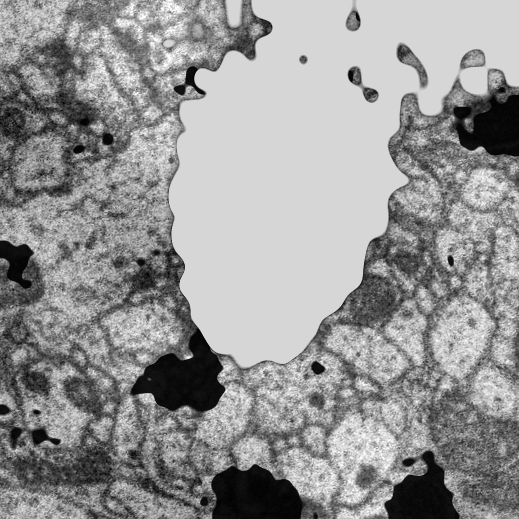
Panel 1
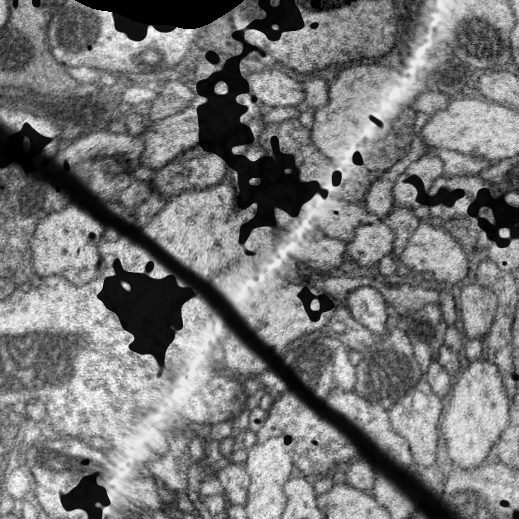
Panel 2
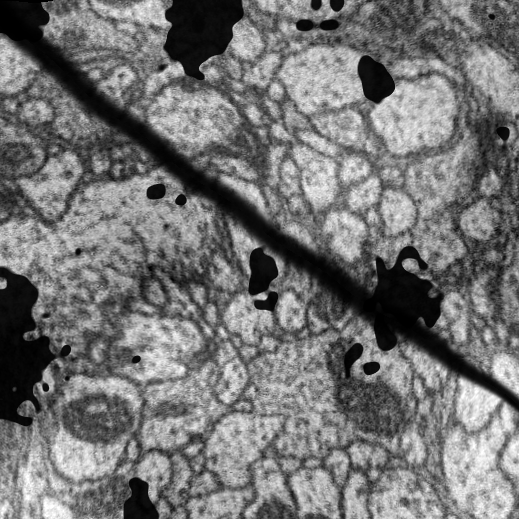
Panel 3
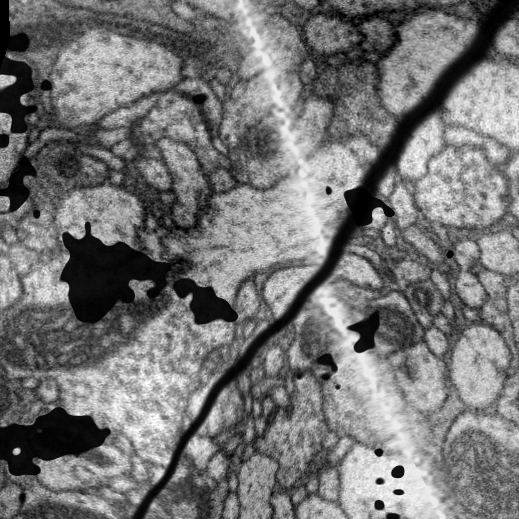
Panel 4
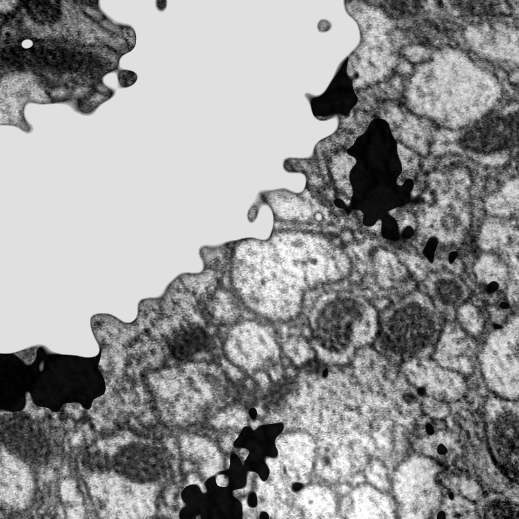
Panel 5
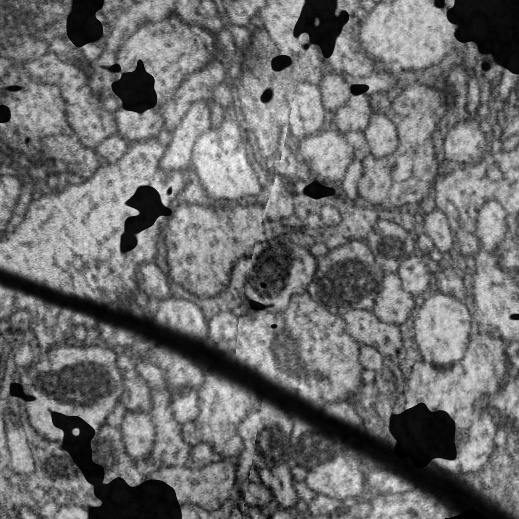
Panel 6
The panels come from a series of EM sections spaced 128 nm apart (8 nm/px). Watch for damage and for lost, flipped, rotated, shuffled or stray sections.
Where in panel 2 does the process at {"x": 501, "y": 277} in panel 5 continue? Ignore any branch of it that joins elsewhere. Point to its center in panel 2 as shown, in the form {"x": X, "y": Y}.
{"x": 479, "y": 308}

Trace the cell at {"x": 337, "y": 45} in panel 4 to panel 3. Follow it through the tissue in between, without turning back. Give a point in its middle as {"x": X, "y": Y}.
{"x": 246, "y": 43}

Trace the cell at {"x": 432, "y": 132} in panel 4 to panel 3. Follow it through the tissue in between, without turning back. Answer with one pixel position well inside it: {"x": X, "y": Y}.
{"x": 364, "y": 195}

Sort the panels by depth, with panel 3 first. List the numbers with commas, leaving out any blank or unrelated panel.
3, 6, 5, 1, 2, 4

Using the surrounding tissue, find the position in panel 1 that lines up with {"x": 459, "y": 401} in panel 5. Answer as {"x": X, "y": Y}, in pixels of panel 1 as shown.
{"x": 404, "y": 379}

